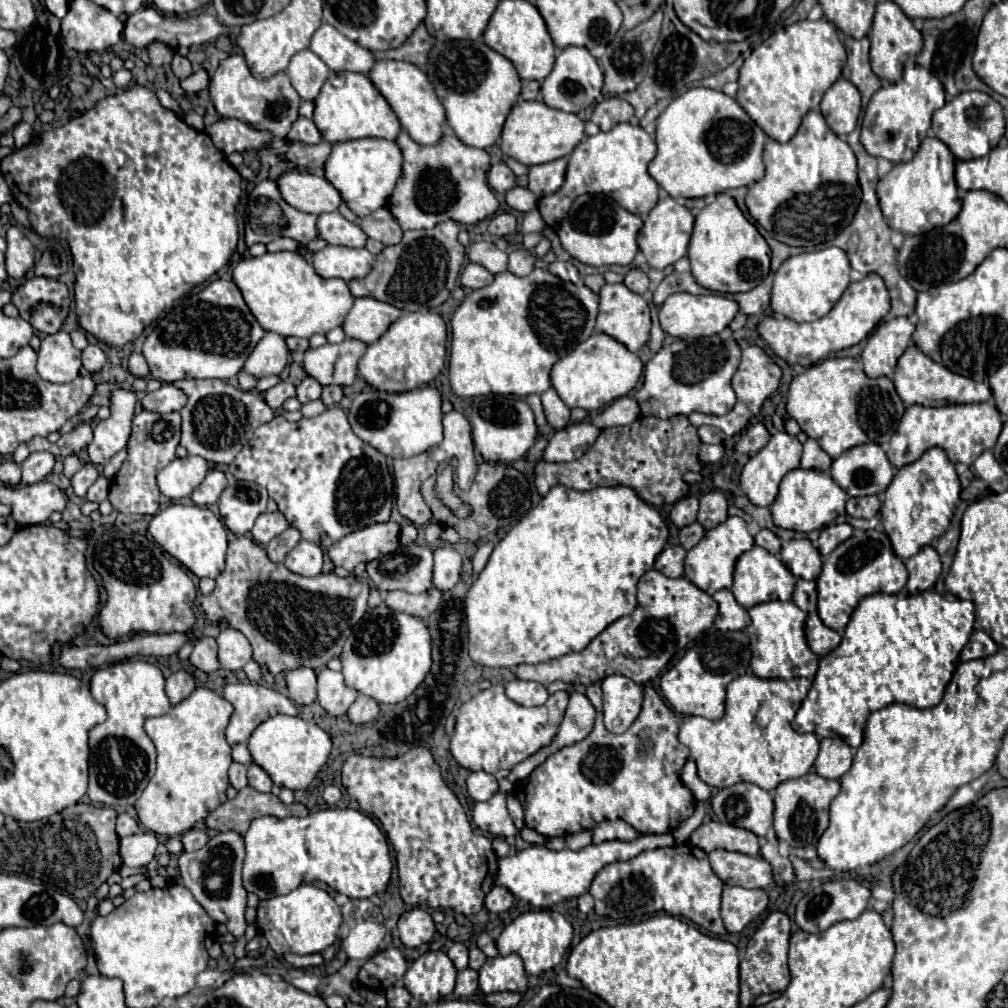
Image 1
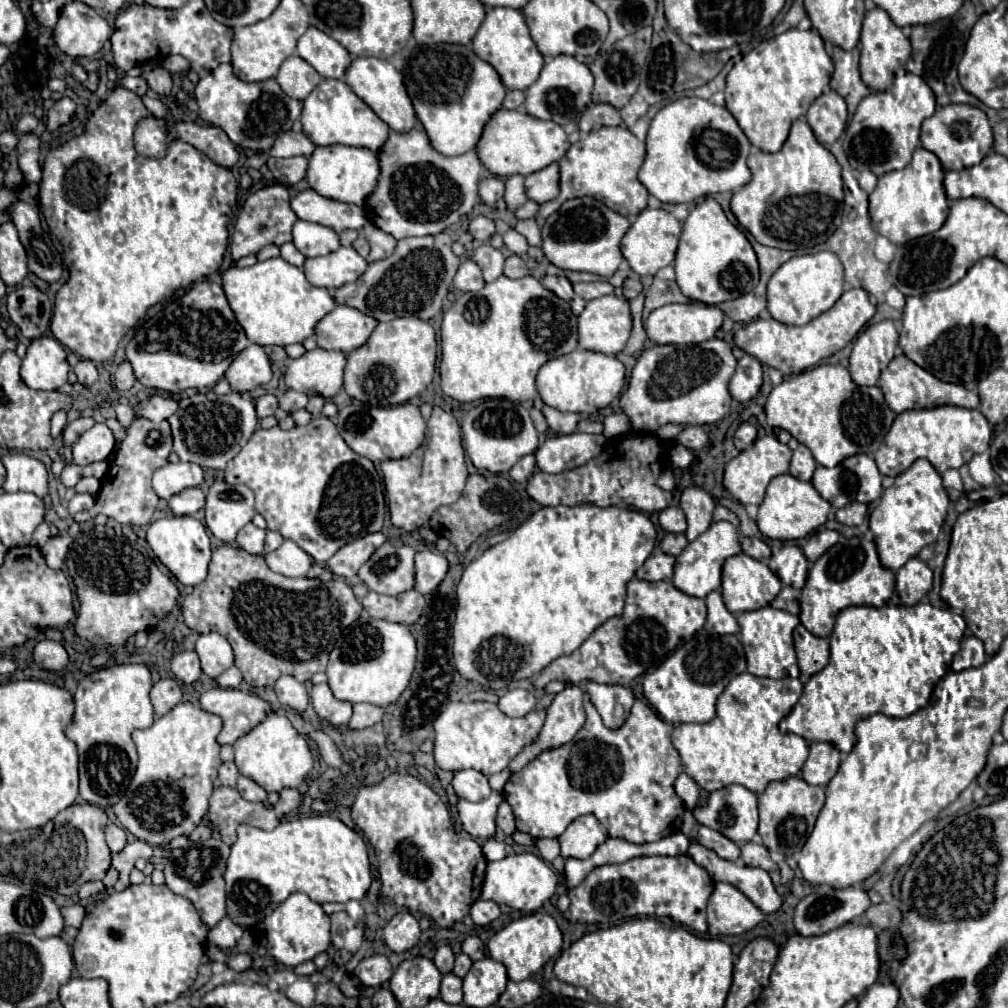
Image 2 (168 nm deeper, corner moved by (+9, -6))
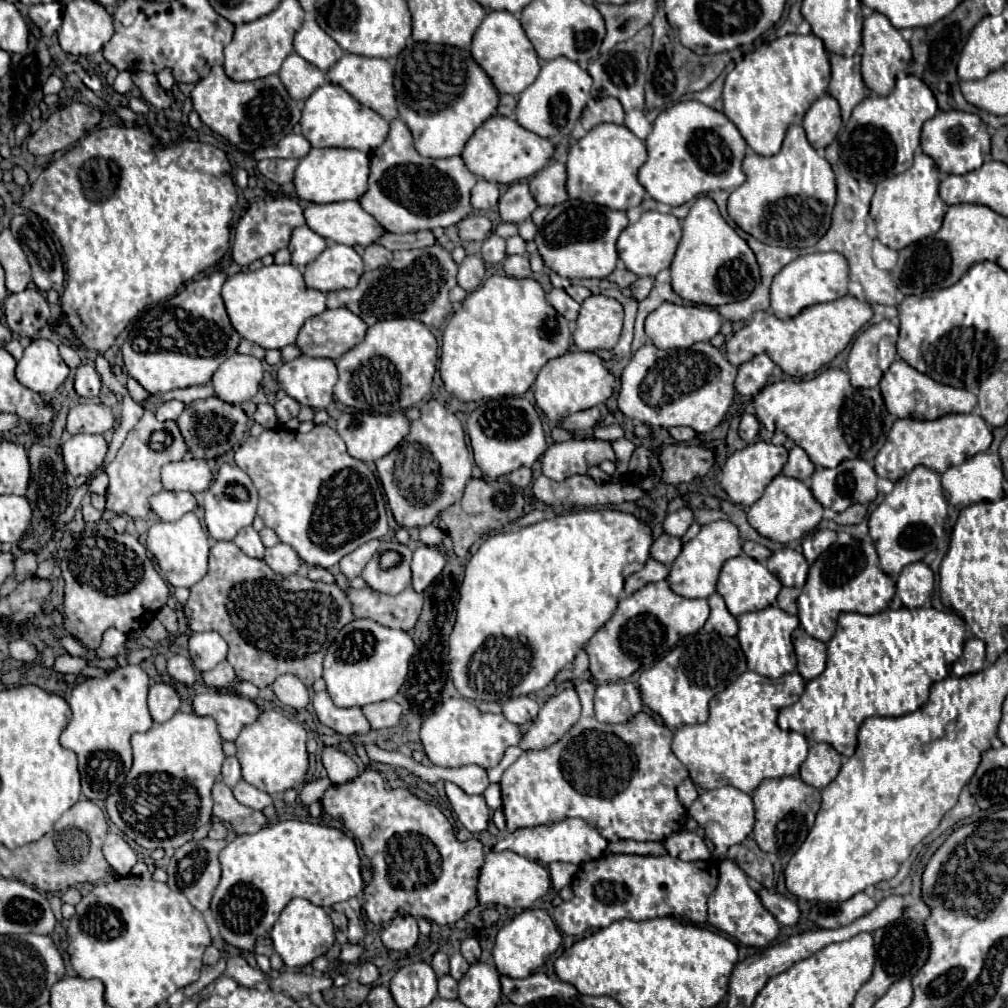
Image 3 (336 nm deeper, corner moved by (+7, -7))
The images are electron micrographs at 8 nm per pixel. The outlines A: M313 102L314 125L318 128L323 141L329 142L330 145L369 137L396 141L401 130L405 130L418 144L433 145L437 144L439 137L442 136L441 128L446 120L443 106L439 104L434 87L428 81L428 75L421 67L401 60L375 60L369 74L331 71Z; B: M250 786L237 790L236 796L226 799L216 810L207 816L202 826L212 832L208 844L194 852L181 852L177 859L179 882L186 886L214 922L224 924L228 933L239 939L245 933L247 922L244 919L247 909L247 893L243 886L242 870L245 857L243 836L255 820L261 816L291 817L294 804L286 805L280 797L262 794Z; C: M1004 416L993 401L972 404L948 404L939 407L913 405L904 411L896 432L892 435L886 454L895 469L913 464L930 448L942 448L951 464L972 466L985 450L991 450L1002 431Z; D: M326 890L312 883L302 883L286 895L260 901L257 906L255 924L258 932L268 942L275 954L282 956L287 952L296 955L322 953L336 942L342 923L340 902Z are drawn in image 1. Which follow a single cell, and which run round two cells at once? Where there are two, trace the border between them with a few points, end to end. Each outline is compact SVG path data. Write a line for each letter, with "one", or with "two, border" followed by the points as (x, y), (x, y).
A: two, border (367, 74), (375, 89), (397, 117), (401, 129)
B: two, border (212, 833), (214, 831), (232, 830), (242, 837)
C: one
D: one

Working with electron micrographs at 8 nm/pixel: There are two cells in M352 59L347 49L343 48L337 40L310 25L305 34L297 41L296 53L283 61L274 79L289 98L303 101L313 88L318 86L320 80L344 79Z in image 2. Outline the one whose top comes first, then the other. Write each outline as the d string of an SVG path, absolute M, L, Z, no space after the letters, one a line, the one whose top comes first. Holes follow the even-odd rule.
M312 25L297 41L296 54L311 64L322 79L344 79L353 59L337 40Z
M293 53L283 61L274 79L289 98L303 101L318 86L322 77L311 64Z

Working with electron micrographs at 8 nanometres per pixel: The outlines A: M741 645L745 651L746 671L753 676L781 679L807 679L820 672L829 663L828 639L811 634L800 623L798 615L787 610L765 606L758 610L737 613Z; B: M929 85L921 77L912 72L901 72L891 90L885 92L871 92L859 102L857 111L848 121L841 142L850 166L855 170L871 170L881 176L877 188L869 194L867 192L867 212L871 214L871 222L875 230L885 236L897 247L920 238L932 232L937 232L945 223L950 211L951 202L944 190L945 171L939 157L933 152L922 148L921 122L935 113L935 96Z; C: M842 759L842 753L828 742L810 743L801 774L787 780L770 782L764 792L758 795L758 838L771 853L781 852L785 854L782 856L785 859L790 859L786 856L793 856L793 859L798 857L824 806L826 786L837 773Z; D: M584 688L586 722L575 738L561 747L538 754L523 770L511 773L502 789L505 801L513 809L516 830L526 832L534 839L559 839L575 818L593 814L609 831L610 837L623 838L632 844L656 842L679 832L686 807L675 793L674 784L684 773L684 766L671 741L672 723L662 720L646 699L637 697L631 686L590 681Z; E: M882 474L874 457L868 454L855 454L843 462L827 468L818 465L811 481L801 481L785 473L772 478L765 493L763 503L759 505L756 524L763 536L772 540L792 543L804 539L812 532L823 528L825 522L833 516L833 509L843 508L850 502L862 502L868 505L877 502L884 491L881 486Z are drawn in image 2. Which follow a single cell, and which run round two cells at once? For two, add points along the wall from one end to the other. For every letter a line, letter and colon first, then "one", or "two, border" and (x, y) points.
A: two, border (799, 622), (792, 630), (792, 638), (801, 677)
B: two, border (921, 147), (911, 154), (906, 165), (900, 169), (887, 171), (881, 176)
C: two, border (801, 774), (808, 783), (825, 787)
D: two, border (585, 689), (600, 720), (612, 729), (618, 728), (628, 716), (633, 698), (636, 695)
E: two, border (810, 481), (813, 487), (833, 508)

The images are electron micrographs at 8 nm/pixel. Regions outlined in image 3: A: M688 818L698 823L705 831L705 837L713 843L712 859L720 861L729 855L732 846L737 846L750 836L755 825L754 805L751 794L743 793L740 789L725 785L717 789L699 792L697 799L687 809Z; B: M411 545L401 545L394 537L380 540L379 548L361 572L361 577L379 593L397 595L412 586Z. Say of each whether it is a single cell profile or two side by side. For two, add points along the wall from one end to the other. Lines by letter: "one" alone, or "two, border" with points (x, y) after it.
A: one
B: one

